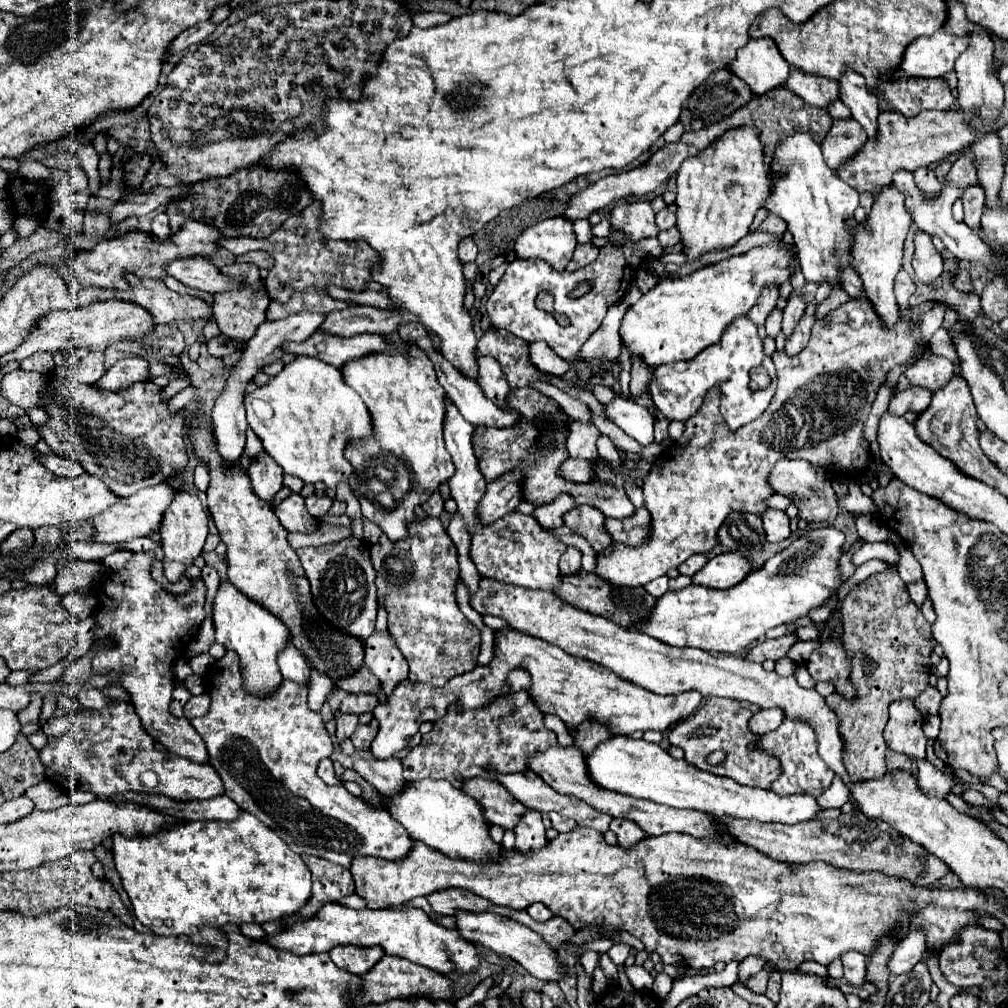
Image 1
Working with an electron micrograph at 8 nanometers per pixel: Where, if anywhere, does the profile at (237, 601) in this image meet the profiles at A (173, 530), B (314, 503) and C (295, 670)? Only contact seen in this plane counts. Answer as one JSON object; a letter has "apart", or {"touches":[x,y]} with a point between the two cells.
{"A":"apart","B":"apart","C":{"touches":[278,662]}}

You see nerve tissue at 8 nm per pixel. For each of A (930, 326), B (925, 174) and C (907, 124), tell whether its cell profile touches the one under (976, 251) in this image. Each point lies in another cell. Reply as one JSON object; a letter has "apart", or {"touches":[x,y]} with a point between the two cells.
{"A":"apart","B":{"touches":[922,188]},"C":{"touches":[899,168]}}

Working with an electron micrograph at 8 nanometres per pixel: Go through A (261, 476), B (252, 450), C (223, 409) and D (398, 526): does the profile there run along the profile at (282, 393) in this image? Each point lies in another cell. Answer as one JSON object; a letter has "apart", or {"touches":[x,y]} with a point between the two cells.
{"A":{"touches":[275,462]},"B":{"touches":[258,437]},"C":{"touches":[245,410]},"D":{"touches":[370,415]}}

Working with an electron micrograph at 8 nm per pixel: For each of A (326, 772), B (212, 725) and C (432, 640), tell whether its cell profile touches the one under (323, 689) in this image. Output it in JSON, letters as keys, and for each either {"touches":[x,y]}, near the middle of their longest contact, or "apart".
{"A":"apart","B":{"touches":[308,704]},"C":"apart"}

